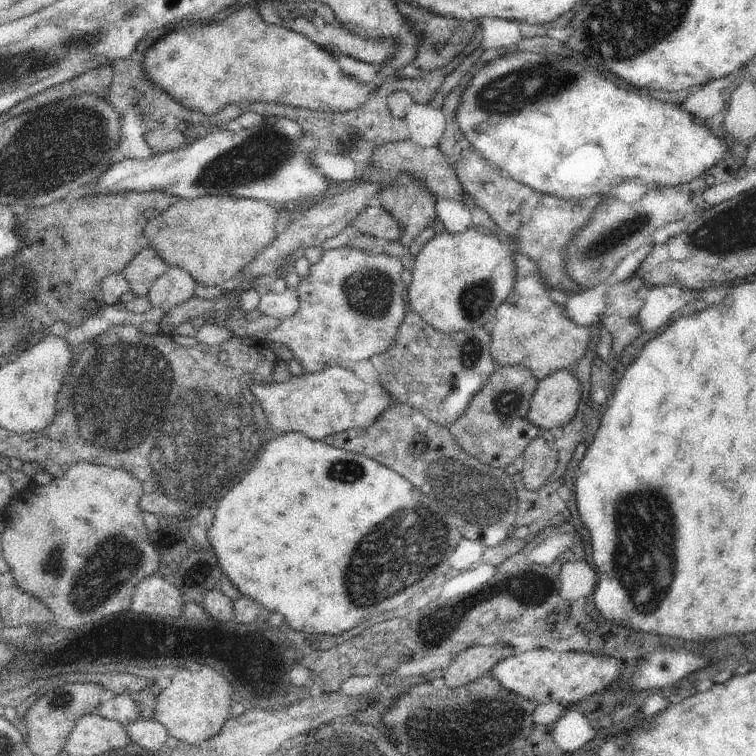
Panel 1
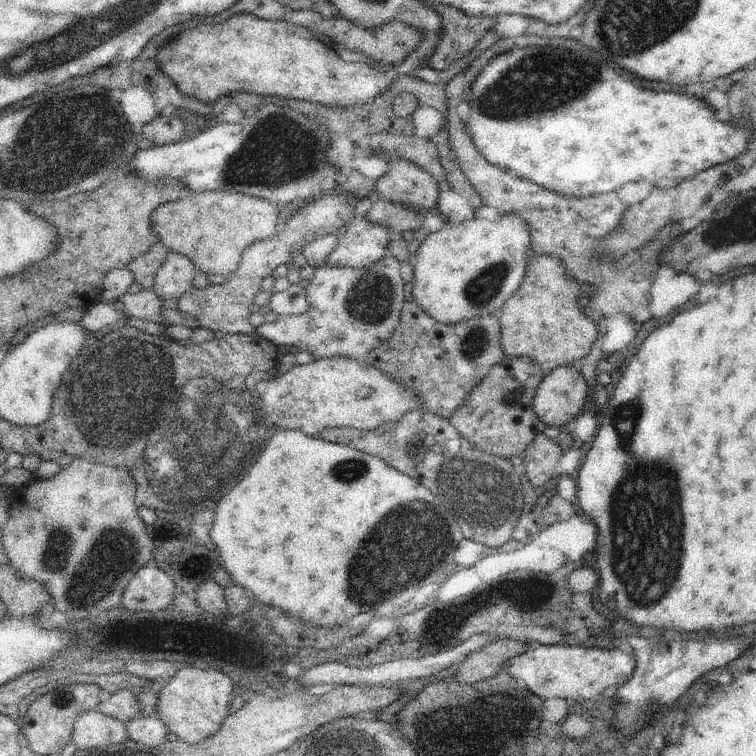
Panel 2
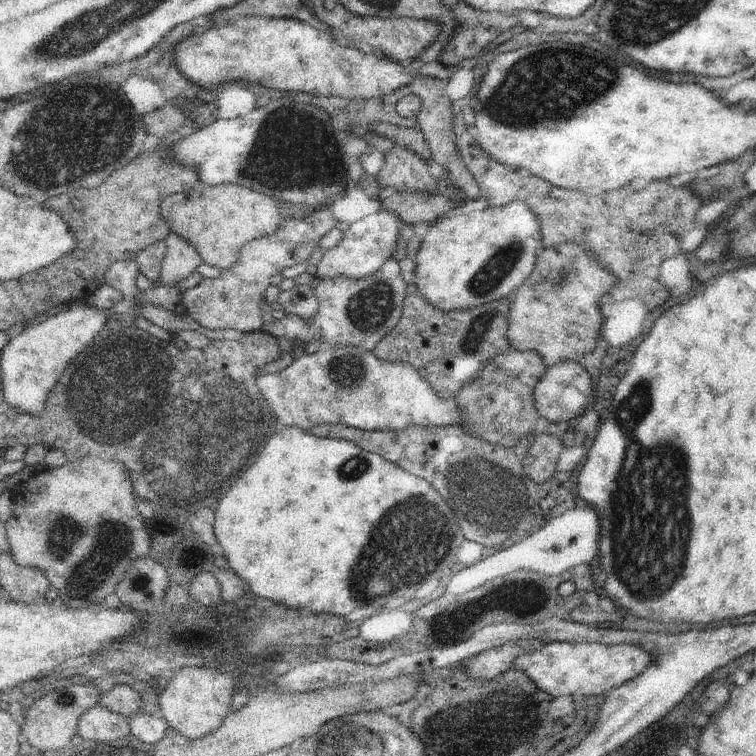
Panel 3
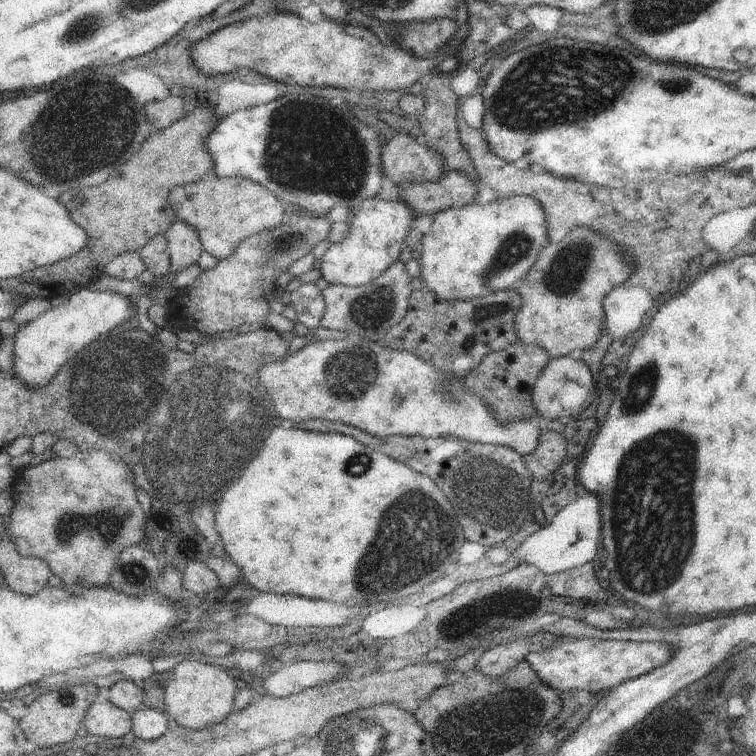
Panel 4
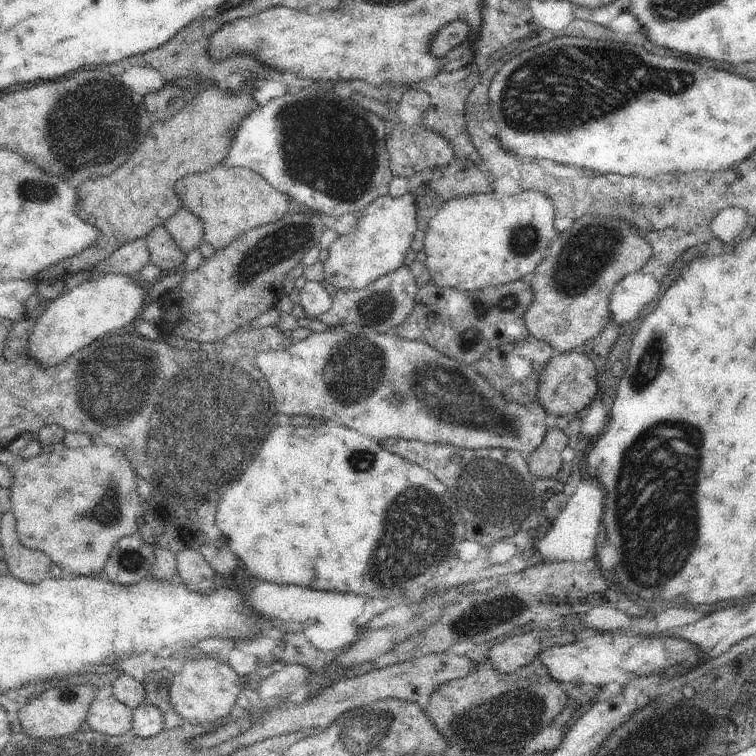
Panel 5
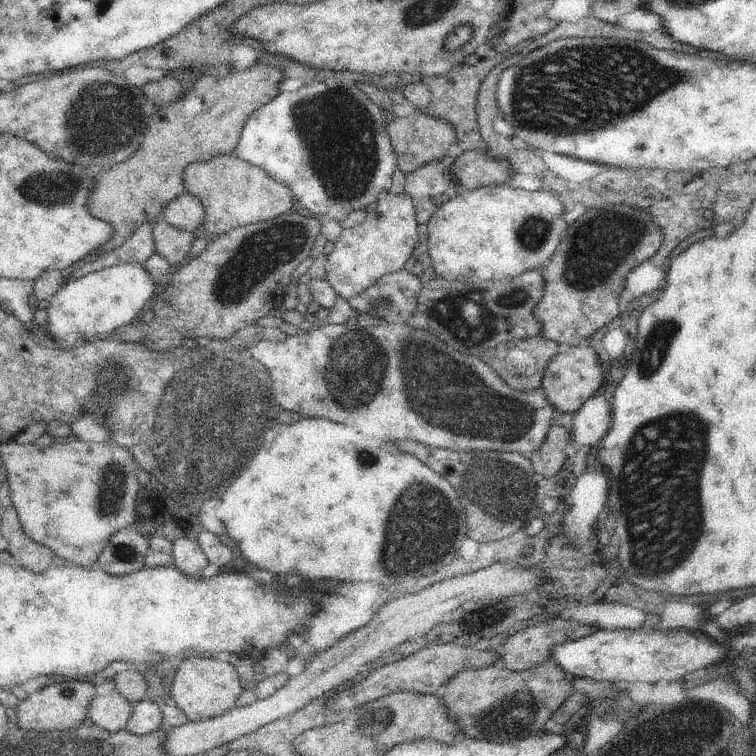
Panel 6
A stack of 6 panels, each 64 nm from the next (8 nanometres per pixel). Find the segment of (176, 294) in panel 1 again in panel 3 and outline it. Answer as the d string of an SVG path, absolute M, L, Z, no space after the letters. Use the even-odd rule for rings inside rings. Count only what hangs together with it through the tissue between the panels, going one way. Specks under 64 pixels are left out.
M169 232L169 236L165 240L167 240L167 254L163 260L161 276L155 282L159 286L177 284L189 272L197 270L197 266L201 264L201 256L199 256L197 248L191 242L187 242L183 236Z

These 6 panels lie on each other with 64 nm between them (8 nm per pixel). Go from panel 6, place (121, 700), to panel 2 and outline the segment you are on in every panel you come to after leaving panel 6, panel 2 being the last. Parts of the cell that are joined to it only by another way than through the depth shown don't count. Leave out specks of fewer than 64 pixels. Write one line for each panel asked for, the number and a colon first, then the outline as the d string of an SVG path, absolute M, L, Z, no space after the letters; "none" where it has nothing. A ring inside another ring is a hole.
2: M91 710L75 722L71 740L77 744L77 750L101 750L127 742L129 734L121 720Z
3: M97 700L97 704L81 716L77 734L81 734L83 740L95 740L101 744L117 742L129 734L129 720L101 706L101 702Z
4: M95 700L83 718L83 734L93 734L99 738L123 738L131 732L131 726L131 714L115 706L111 700Z
5: M105 696L91 702L91 708L87 710L85 718L85 728L91 728L95 732L101 732L105 736L121 736L131 730L133 720L133 710L119 702L115 696Z

